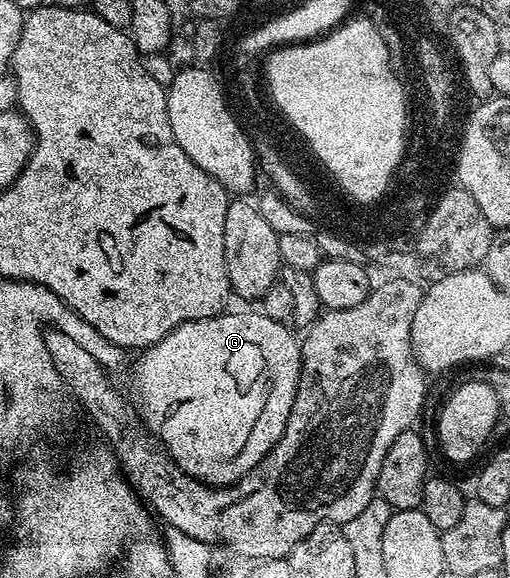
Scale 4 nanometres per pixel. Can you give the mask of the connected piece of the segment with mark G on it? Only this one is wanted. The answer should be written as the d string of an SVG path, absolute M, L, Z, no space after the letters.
M258 309L238 311L235 315L230 314L223 313L214 319L197 319L172 329L172 333L168 333L168 337L145 348L139 354L142 356L134 363L134 395L138 398L136 410L141 415L142 422L146 424L147 431L158 437L166 452L174 458L176 465L180 465L180 469L184 473L188 473L193 479L211 485L239 483L274 448L276 441L280 441L286 428L288 413L292 413L292 401L296 401L296 389L302 372L300 339L299 336L296 337L289 331L289 326L286 323L272 321L272 317L263 315Z

